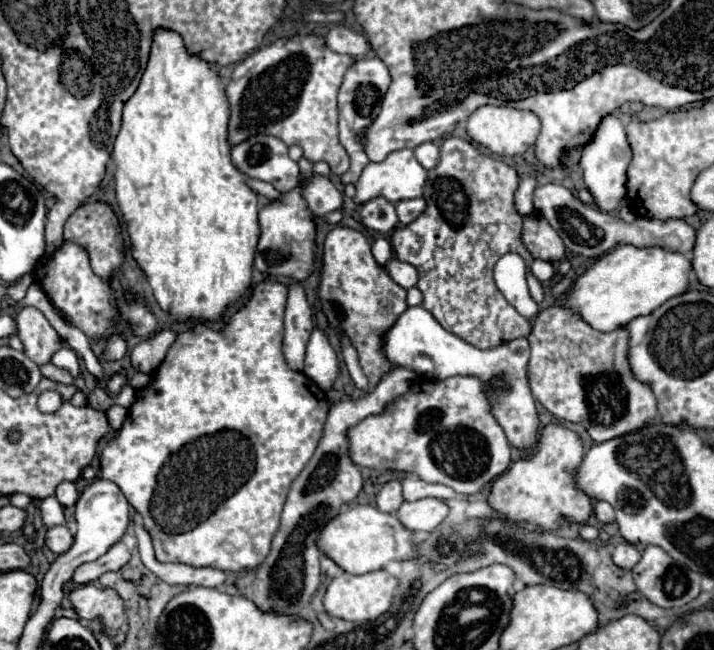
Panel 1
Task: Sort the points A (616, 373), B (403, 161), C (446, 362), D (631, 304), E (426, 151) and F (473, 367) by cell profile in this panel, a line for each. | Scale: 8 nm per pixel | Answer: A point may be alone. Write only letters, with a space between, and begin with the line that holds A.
A
B
C F
D
E

